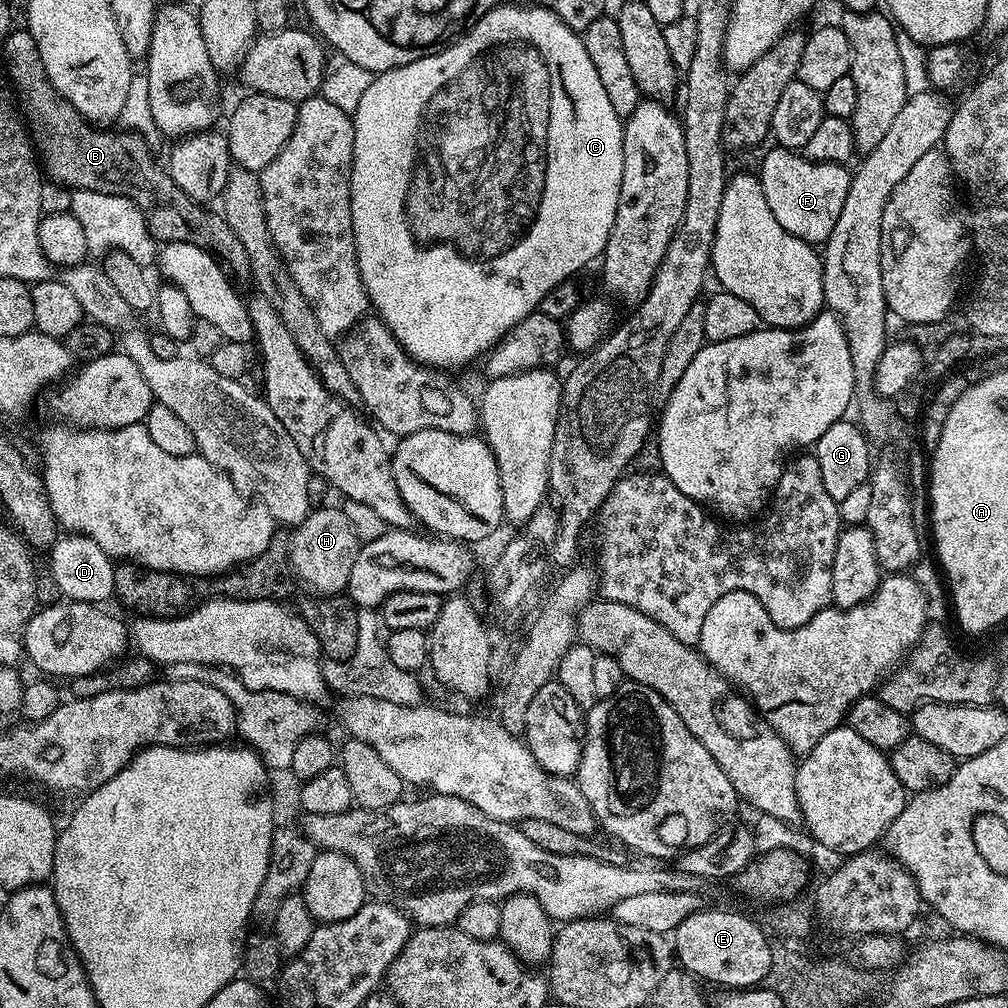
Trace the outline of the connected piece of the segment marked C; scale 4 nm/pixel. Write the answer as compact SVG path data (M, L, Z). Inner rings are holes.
M504 4L501 8L493 6L487 9L467 32L461 34L458 39L445 43L444 47L434 54L420 56L414 62L392 66L387 72L373 75L366 94L362 94L362 102L358 102L358 110L352 116L352 125L354 126L354 158L350 182L350 210L352 211L358 270L368 291L368 298L375 315L383 320L384 325L394 334L394 338L398 338L398 342L407 350L408 355L417 360L419 364L427 364L430 368L441 370L453 370L452 368L460 368L463 364L470 363L471 360L479 361L514 325L522 322L522 318L537 311L544 296L549 296L559 284L571 281L572 275L582 271L591 260L599 261L603 257L604 247L610 238L610 230L614 226L614 214L618 210L618 194L622 186L624 126L622 117L614 114L614 109L610 107L610 98L606 98L606 90L598 78L598 70L594 70L594 62L590 62L590 54L586 54L583 39L572 29L567 28L562 18L558 18L558 14L539 6L523 8L520 4Z

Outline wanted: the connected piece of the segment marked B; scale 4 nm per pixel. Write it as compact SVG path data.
M20 26L9 32L8 37L2 41L2 48L4 48L4 68L8 71L9 78L7 77L7 79L14 89L15 103L18 105L18 111L27 127L28 135L32 137L32 146L43 175L51 183L64 184L73 190L82 188L89 188L95 192L106 192L109 189L119 190L140 207L148 233L157 241L164 244L190 242L190 246L198 246L216 257L220 269L237 285L243 286L244 283L247 285L251 281L250 258L246 255L246 250L243 248L241 240L234 234L234 230L230 230L230 226L224 221L223 215L219 211L211 212L213 210L211 207L190 199L174 182L174 178L170 178L165 165L161 161L160 164L156 161L151 146L147 144L149 141L140 132L136 130L131 130L131 132L97 130L84 119L82 114L78 114L78 110L74 110L74 106L70 106L70 102L66 102L66 98L62 98L62 94L58 94L58 90L54 90L44 69L42 58L38 54L38 46L32 35L29 34L27 27Z

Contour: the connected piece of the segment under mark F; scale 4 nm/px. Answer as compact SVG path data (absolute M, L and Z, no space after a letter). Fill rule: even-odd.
M772 147L758 169L760 185L766 194L774 218L782 230L794 234L813 246L827 240L838 214L842 214L842 202L846 202L846 190L852 177L842 164L818 164L799 151L790 148Z

